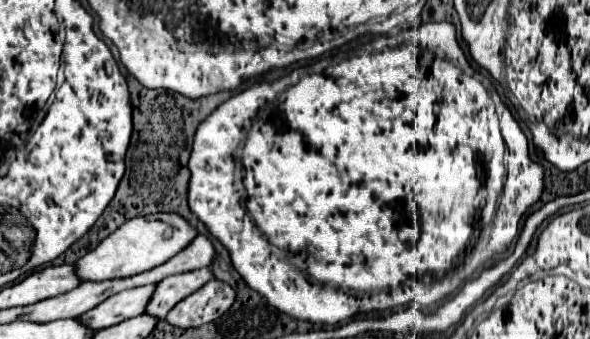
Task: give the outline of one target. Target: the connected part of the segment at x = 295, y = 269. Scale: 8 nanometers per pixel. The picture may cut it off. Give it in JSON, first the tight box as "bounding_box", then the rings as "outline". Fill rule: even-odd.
{"bounding_box":[189,23,543,323],"outline":[[[427,23],[417,31],[401,35],[397,47],[389,47],[391,37],[385,37],[385,43],[375,39],[373,43],[363,45],[359,51],[351,51],[349,59],[335,63],[335,59],[321,59],[309,67],[297,69],[293,73],[279,77],[273,82],[265,80],[251,84],[249,89],[237,93],[203,125],[199,125],[193,141],[193,151],[189,159],[191,169],[191,189],[189,189],[189,207],[191,211],[209,227],[209,231],[229,249],[231,263],[245,279],[245,283],[261,293],[269,305],[291,315],[293,319],[305,319],[313,323],[341,323],[357,313],[393,309],[409,303],[419,303],[423,307],[439,301],[441,297],[455,291],[465,279],[469,279],[493,253],[503,253],[519,233],[521,217],[527,209],[539,201],[543,191],[543,167],[529,157],[529,143],[517,121],[509,117],[509,111],[503,111],[503,121],[495,113],[495,103],[485,87],[489,81],[483,73],[471,67],[467,61],[451,23]],[[243,147],[243,181],[235,181],[235,153]],[[275,249],[285,251],[287,259],[281,259]]]}

